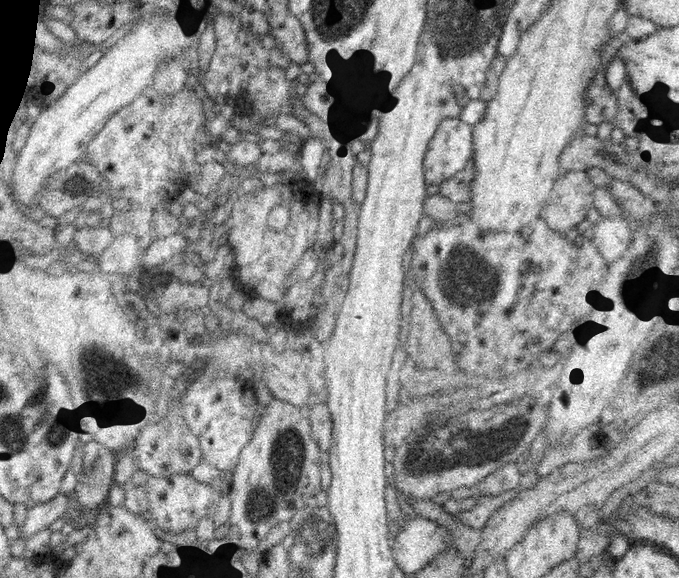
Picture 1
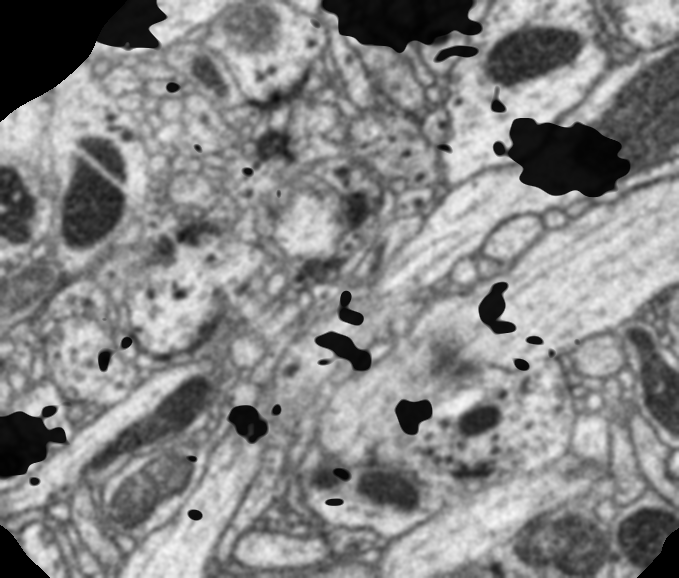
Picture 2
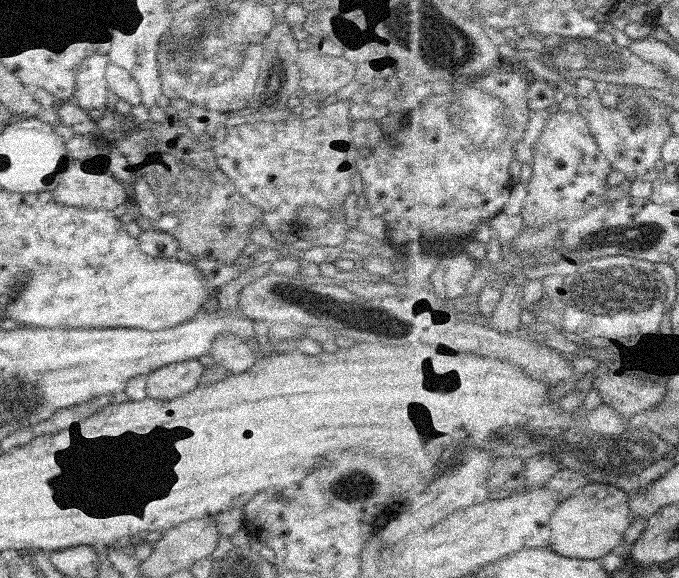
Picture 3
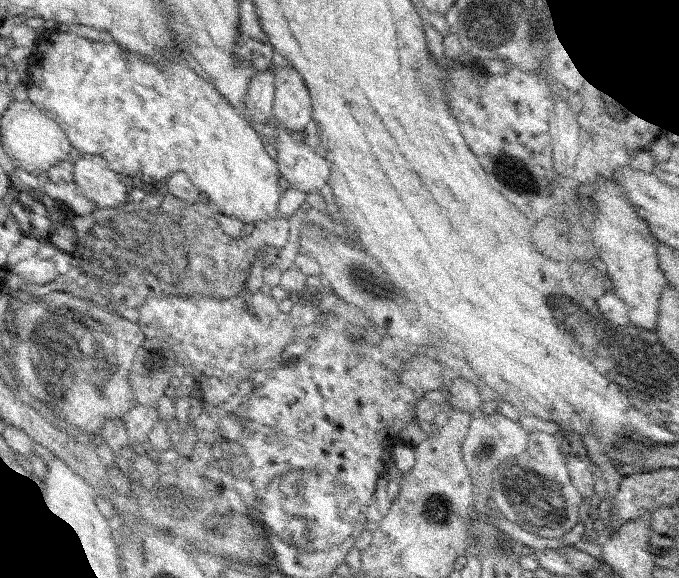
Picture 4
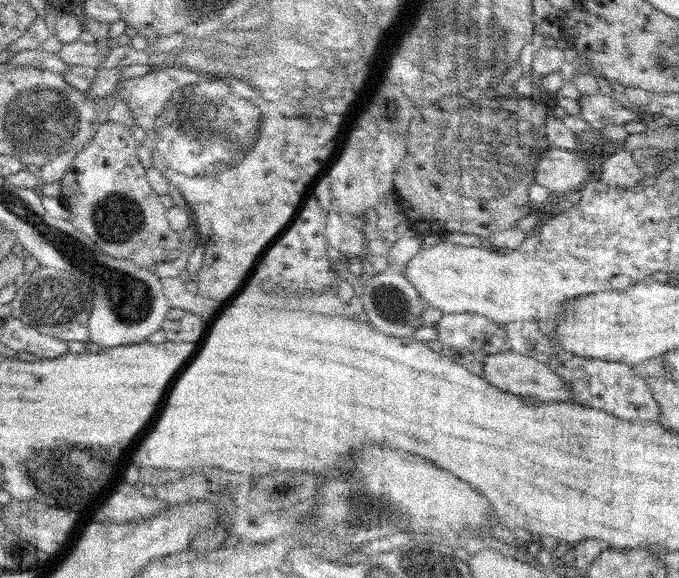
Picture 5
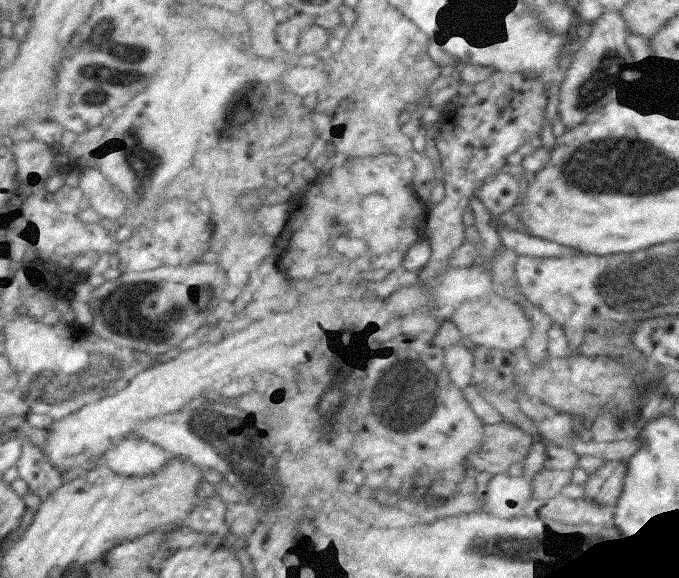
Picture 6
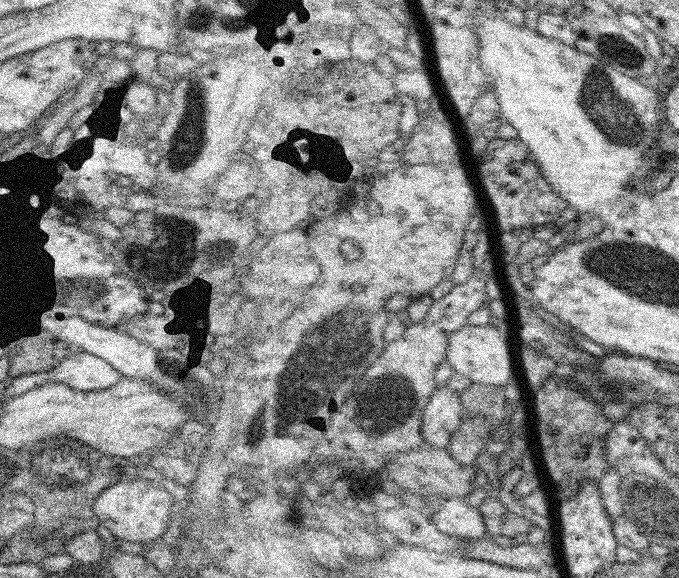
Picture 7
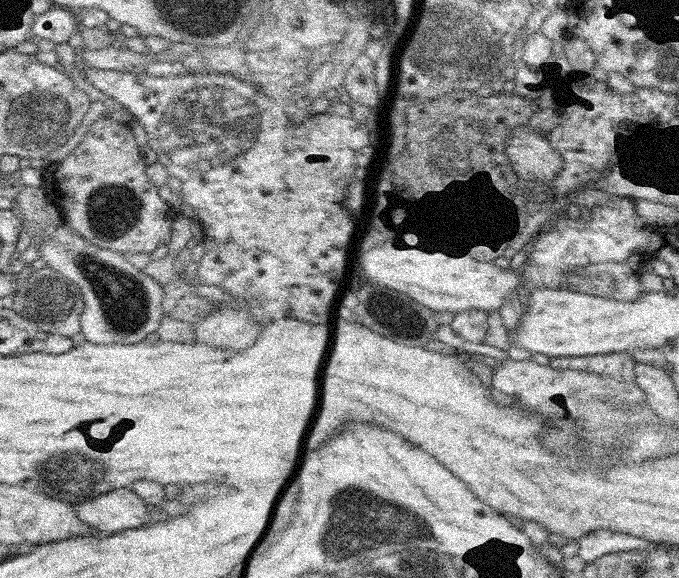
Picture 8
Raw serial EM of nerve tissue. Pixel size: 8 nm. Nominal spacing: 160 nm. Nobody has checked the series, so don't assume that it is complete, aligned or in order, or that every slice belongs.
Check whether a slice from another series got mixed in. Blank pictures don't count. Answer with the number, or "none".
none

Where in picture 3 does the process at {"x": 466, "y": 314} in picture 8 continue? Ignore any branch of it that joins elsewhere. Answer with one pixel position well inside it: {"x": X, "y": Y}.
{"x": 231, "y": 353}

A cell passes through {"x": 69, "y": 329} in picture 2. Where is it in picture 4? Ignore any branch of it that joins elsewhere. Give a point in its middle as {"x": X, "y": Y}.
{"x": 426, "y": 531}

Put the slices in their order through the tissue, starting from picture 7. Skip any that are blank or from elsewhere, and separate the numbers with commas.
7, 6, 1, 2, 3, 4, 5, 8

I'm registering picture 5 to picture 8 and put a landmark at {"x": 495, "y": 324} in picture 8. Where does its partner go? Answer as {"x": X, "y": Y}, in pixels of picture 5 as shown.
{"x": 498, "y": 322}

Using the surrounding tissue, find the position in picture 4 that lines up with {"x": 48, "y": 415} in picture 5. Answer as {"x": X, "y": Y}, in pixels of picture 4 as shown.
{"x": 631, "y": 435}

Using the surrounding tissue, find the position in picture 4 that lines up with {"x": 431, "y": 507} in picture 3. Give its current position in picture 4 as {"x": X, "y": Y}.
{"x": 563, "y": 212}

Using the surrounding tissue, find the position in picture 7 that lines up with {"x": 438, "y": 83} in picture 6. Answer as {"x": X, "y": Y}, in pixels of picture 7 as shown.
{"x": 479, "y": 131}

